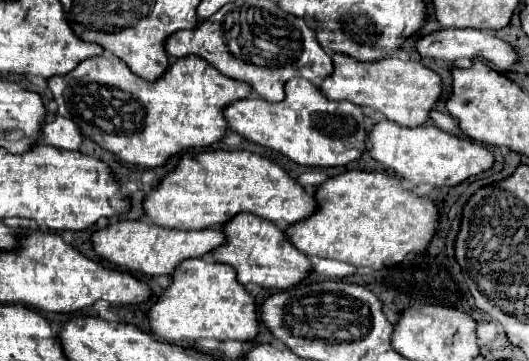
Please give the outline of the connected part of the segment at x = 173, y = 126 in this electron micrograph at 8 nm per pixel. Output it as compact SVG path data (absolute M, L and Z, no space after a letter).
M104 52L100 56L92 56L80 62L66 76L52 76L46 82L58 104L58 114L72 118L84 138L90 138L104 150L110 150L124 162L142 164L150 168L162 166L172 154L212 146L226 134L228 128L222 116L222 108L234 100L248 98L252 92L248 84L222 76L214 66L206 64L206 60L202 60L200 56L178 58L166 68L166 72L158 80L148 82L134 76L122 60Z

